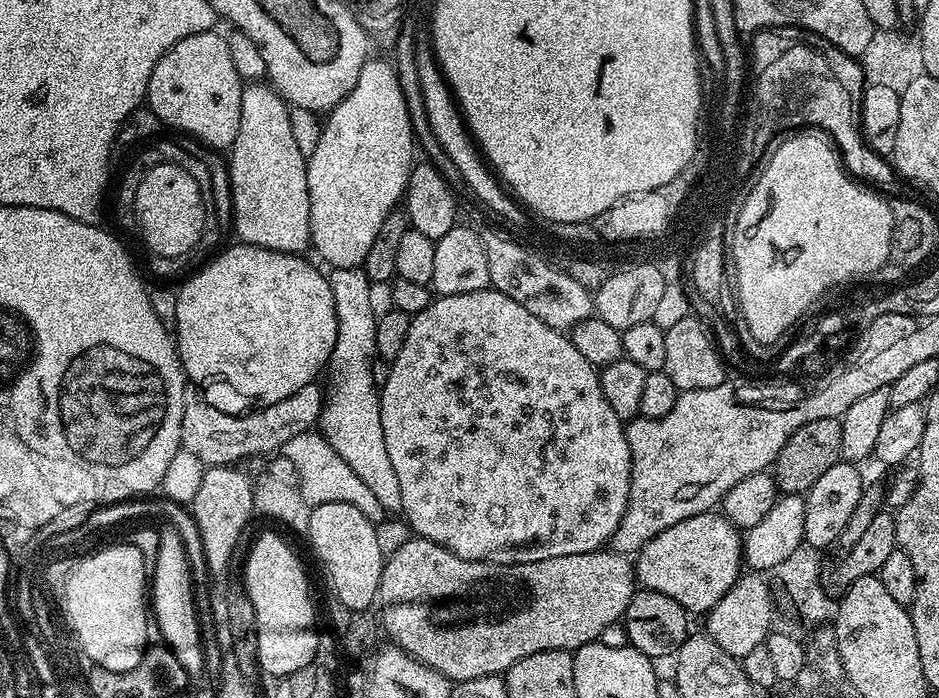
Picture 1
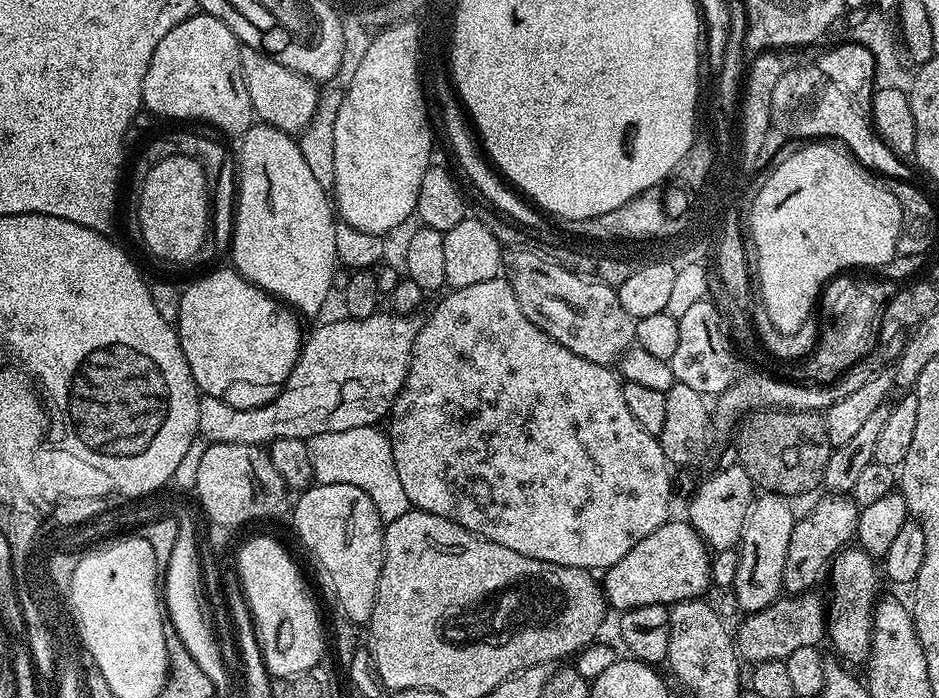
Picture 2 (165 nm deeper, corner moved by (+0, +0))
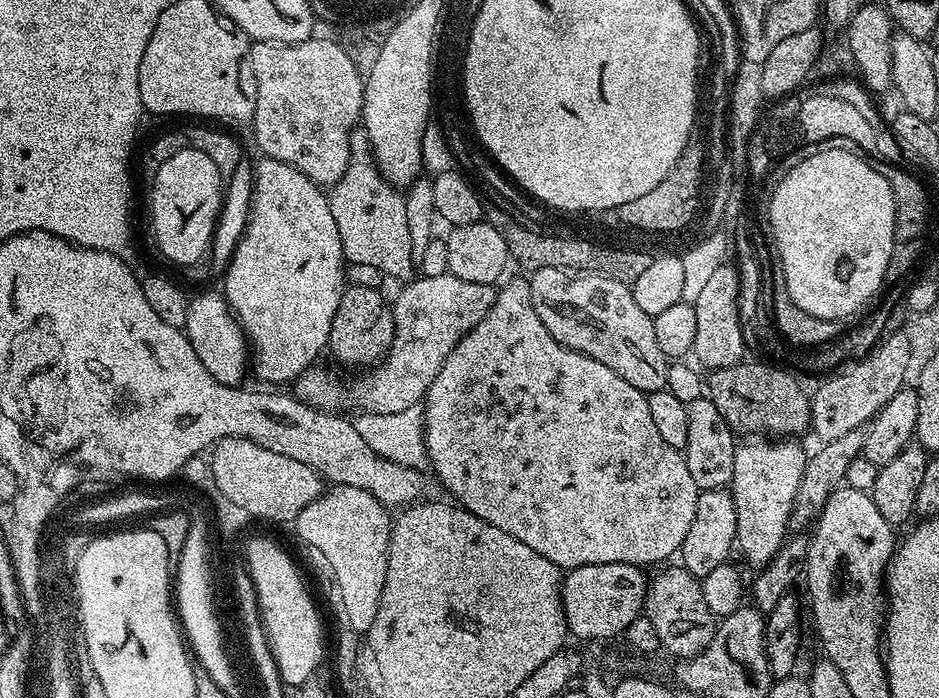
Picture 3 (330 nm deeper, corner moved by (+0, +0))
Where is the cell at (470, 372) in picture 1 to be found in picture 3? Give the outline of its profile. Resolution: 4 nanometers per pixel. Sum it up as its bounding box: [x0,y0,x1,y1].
[422,275,700,570]

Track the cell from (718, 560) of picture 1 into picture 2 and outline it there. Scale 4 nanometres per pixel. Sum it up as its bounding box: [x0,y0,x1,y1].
[602,518,712,613]

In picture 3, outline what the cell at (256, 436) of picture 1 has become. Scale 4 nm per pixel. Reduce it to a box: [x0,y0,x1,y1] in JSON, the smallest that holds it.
[294,274,497,414]

